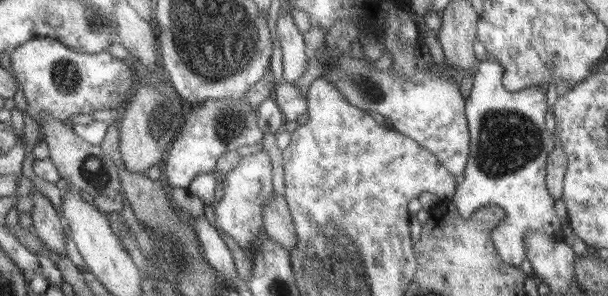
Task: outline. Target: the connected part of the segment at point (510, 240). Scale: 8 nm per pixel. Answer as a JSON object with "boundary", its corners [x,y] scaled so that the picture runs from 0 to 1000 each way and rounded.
{"boundary":[[[803,193],[786,213],[788,236],[780,257],[778,291],[766,331],[766,389],[771,399],[771,456],[776,463],[776,517],[766,554],[763,611],[753,622],[742,682],[763,740],[778,733],[785,709],[816,696],[831,713],[829,740],[804,797],[811,811],[819,865],[842,902],[852,902],[865,875],[863,787],[872,777],[914,791],[924,760],[911,706],[913,672],[901,652],[896,615],[901,520],[911,503],[905,449],[895,416],[898,389],[898,321],[888,291],[870,294],[842,314],[826,280],[831,226]]]}

